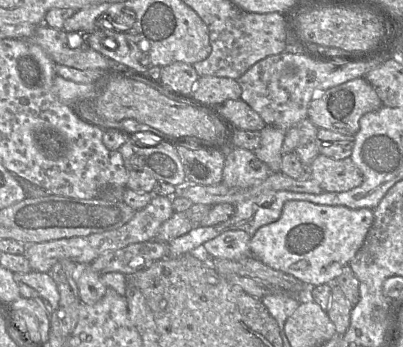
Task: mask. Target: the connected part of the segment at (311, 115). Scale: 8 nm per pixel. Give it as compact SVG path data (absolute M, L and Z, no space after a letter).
M356 78L326 91L315 90L314 98L308 106L307 118L319 129L354 136L359 130L360 118L382 106L383 103L372 85L365 78Z

